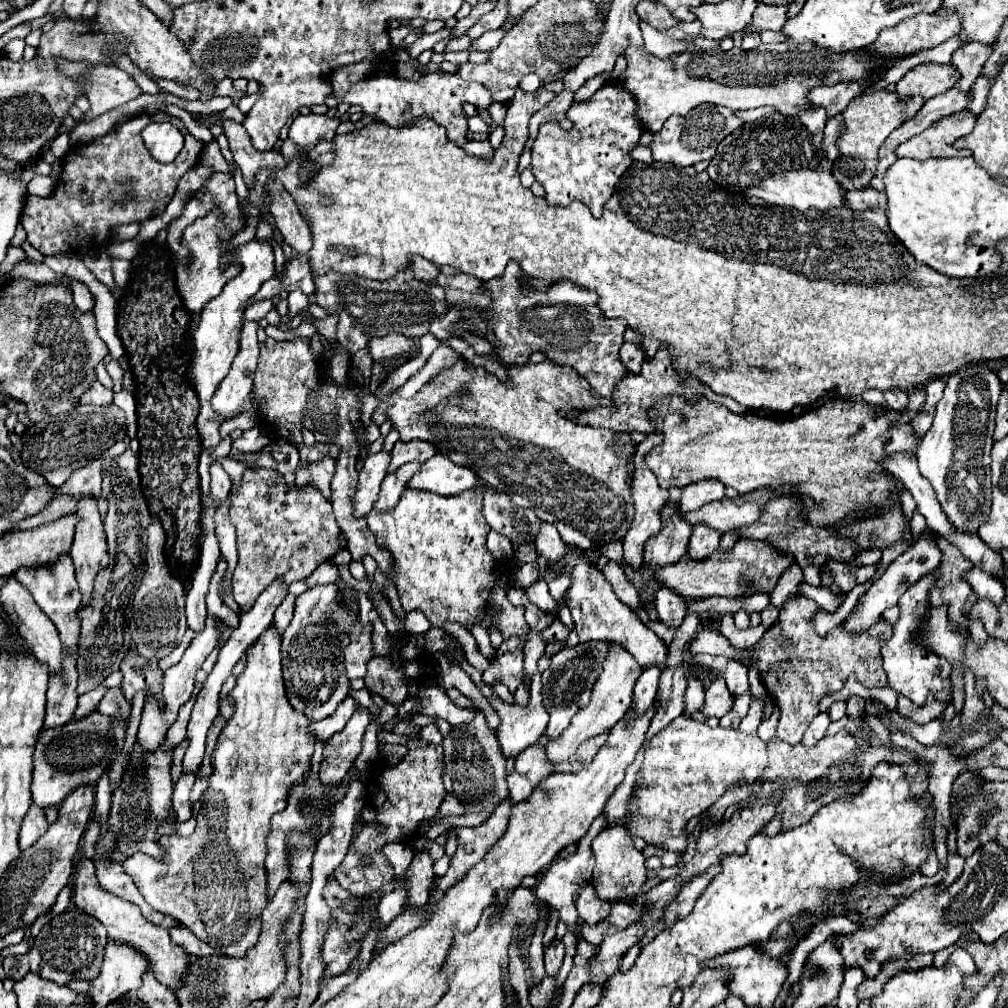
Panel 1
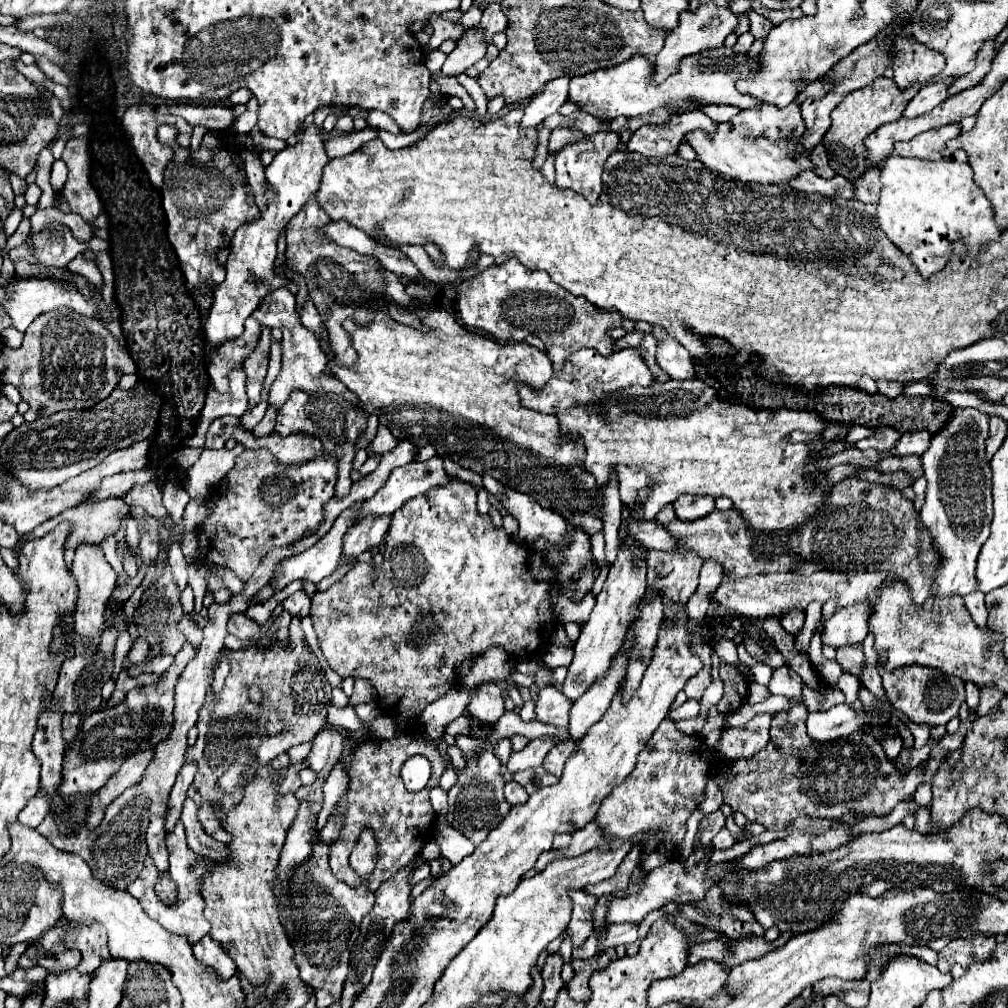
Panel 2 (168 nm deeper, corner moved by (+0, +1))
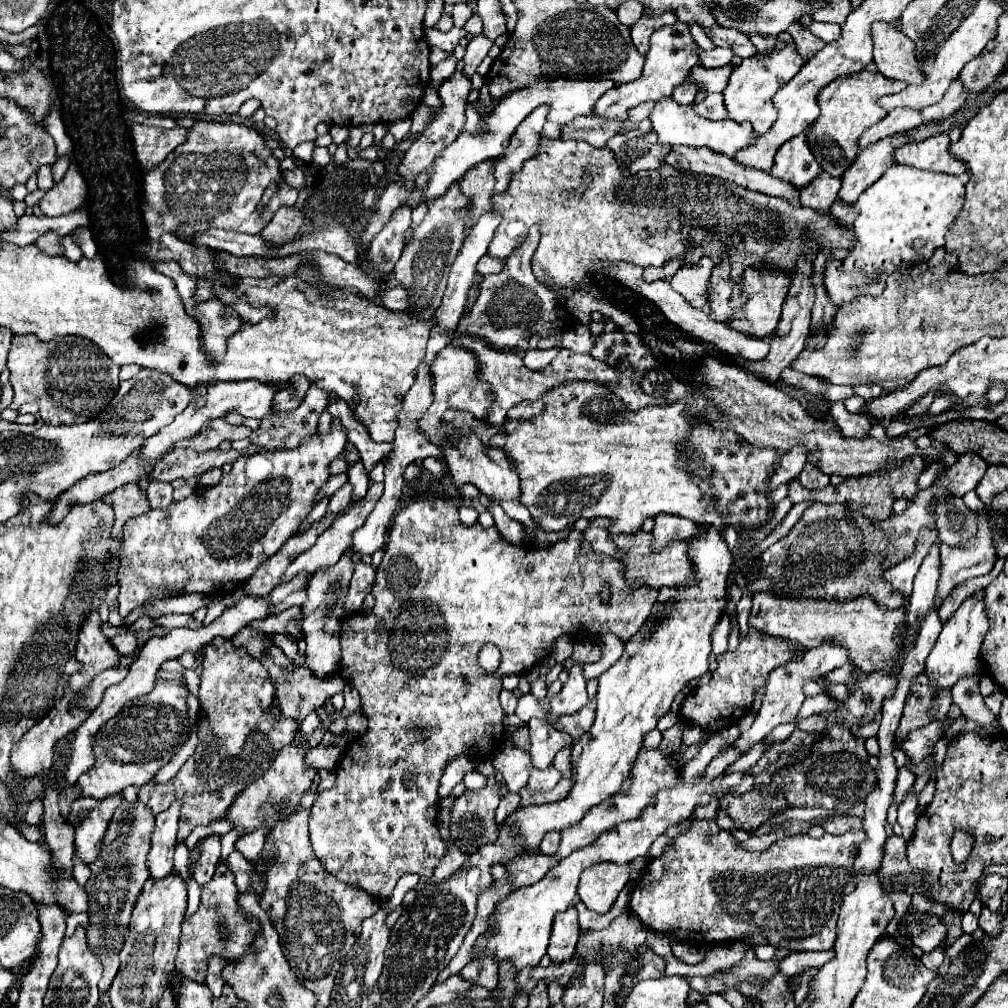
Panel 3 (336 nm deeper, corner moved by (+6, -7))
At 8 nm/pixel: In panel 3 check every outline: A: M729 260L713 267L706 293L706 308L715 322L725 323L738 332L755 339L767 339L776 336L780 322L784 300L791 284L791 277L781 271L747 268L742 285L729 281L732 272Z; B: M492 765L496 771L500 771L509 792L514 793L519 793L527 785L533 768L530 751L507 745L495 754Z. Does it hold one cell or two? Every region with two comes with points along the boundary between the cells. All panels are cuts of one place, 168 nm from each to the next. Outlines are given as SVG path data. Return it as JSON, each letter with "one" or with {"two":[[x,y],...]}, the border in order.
{"A":"one","B":"one"}

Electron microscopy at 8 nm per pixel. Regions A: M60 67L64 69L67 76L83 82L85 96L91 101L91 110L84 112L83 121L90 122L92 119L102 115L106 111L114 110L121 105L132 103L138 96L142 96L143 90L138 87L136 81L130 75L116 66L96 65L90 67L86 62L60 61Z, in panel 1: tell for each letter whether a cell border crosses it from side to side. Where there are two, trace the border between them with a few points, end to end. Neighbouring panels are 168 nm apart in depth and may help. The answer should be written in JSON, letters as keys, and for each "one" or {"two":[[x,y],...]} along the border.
{"A":"one"}

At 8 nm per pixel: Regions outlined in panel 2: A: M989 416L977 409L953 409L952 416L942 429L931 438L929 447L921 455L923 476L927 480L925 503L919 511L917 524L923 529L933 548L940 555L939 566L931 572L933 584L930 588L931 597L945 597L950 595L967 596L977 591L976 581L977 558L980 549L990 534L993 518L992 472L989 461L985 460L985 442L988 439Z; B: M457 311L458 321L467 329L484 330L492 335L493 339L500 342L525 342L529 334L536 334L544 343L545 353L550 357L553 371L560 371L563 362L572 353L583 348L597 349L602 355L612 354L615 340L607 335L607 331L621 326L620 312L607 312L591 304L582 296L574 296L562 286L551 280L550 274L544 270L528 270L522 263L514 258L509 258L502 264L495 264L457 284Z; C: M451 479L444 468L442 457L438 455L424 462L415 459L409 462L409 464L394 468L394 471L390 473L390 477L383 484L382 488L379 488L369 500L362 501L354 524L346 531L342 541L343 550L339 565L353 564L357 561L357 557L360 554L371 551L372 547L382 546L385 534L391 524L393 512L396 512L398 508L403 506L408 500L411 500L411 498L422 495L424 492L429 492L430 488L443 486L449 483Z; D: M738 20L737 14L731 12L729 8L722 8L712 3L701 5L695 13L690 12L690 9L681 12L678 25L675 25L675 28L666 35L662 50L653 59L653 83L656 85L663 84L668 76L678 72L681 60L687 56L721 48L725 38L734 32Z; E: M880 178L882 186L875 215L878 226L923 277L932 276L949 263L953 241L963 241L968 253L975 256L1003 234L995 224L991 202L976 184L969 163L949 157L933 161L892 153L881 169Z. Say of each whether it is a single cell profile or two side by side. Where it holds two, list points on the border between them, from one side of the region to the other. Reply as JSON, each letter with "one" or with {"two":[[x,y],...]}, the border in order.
{"A":"one","B":"one","C":{"two":[[390,515],[367,516],[354,524]]},"D":"one","E":"one"}

